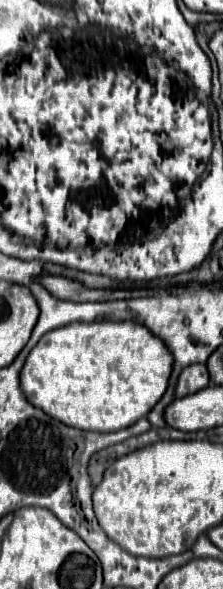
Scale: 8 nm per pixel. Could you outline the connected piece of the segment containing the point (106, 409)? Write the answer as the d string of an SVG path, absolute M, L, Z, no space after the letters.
M73 322L67 324L63 328L51 330L45 336L41 336L41 340L35 344L35 348L29 352L23 368L21 368L21 390L23 396L29 400L29 404L33 404L35 408L41 408L45 414L53 416L55 420L61 420L63 424L69 424L77 430L91 430L91 432L115 432L121 428L127 428L131 424L135 424L139 418L147 416L147 412L159 402L159 398L163 396L163 392L167 390L167 382L169 382L169 374L171 374L171 364L173 364L173 356L169 356L171 352L167 352L165 344L153 336L151 332L147 332L147 328L143 324L137 322Z

